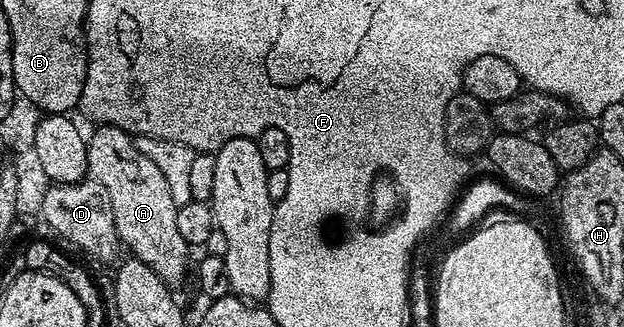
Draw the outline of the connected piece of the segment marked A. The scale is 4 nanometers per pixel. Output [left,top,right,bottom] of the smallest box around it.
[87,125,191,288]

